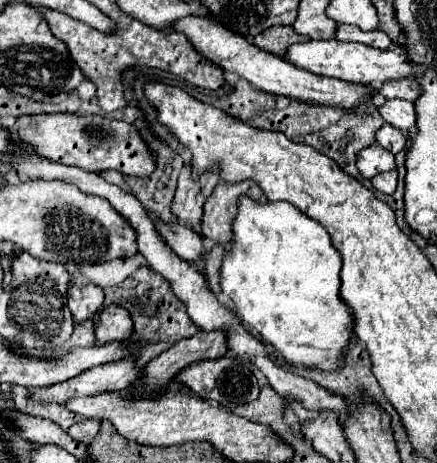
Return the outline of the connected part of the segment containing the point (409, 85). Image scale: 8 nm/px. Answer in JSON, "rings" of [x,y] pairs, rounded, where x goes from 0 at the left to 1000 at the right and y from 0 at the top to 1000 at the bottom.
{"rings":[[[886,175],[886,184],[876,184],[867,192],[867,201],[881,214],[931,214],[931,218],[950,218],[963,201],[963,184],[954,175]]]}

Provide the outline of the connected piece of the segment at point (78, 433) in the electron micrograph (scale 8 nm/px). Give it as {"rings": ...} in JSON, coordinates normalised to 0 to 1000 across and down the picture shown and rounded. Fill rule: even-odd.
{"rings":[[[190,905],[190,909],[181,909],[181,914],[167,914],[153,935],[158,935],[167,948],[190,952],[190,957],[204,961],[204,957],[213,952],[213,944],[227,935],[227,922],[231,922],[231,909],[227,909],[227,905]]]}

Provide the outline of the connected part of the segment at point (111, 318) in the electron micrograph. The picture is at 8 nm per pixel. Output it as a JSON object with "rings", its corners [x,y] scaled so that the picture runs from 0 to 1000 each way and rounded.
{"rings":[[[245,659],[227,676],[227,702],[217,702],[222,741],[249,741],[259,732],[286,732],[304,719],[300,680],[277,659]]]}

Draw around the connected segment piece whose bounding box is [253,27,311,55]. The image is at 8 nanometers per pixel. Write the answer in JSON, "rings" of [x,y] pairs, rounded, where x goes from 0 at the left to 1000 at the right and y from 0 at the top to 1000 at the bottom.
{"rings":[[[616,58],[579,84],[579,93],[593,106],[606,106],[606,110],[620,110],[634,119],[648,119],[670,93],[703,93],[703,89],[712,89],[712,84],[675,71],[670,58]]]}

